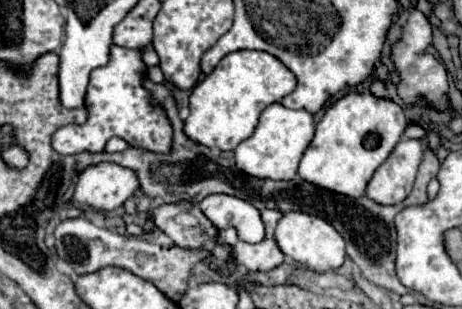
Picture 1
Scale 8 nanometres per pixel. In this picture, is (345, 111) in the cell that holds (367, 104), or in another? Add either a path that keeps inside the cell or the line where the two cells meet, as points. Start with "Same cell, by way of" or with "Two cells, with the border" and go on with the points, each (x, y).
Same cell, by way of (351, 101), (341, 106)

